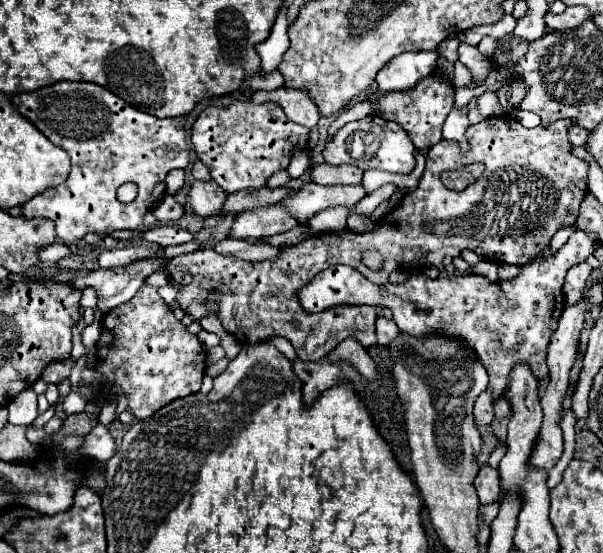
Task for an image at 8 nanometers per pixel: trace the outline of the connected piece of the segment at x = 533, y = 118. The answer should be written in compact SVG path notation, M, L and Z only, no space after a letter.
M516 111L515 118L527 128L533 128L541 124L540 117L528 111Z

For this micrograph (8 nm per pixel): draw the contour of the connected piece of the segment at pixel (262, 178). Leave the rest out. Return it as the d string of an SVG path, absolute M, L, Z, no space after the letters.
M235 99L227 107L209 105L197 117L191 133L197 157L207 165L211 177L225 193L243 189L261 189L267 179L287 167L293 153L307 147L309 129L287 119L283 109L269 101L255 105L251 101Z

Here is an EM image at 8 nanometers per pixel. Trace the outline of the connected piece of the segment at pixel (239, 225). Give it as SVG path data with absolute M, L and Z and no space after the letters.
M271 205L271 207L263 207L263 209L237 213L233 227L229 231L229 237L231 239L271 237L277 233L285 233L297 225L299 223L295 221L295 217L291 217L279 205Z

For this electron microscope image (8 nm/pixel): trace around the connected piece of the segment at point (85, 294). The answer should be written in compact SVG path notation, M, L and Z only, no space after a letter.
M86 288L82 292L80 305L84 309L87 309L87 308L93 309L95 311L95 313L97 314L97 311L99 311L99 309L97 307L97 295L92 288Z

